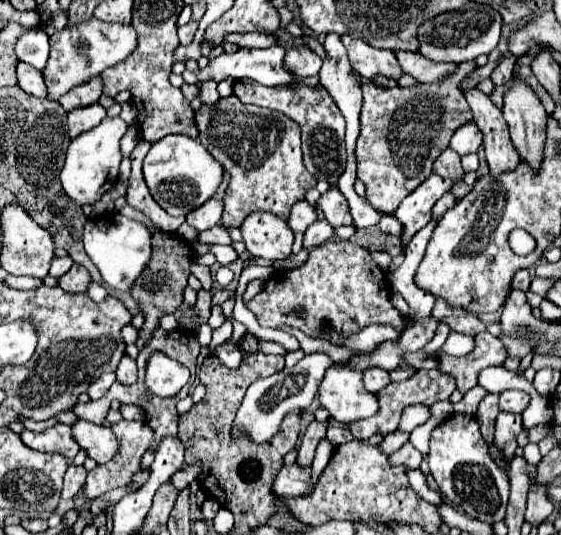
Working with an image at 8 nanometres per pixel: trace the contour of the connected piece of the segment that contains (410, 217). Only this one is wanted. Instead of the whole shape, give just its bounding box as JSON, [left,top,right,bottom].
[396,173,456,245]

